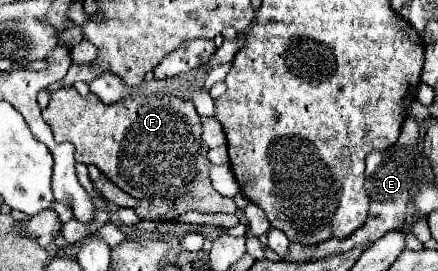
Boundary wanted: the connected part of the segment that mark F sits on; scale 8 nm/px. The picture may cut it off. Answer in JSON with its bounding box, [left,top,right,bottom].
[42,87,236,221]

